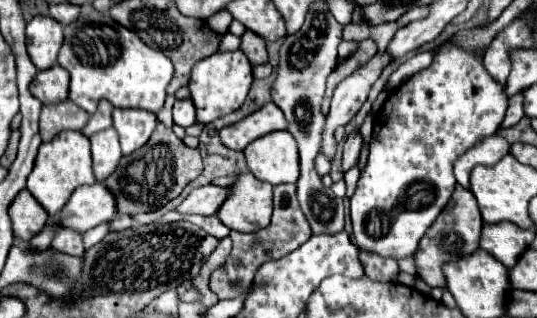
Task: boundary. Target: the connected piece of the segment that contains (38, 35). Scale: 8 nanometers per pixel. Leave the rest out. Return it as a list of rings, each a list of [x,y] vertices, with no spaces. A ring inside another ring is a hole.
[[[35,16],[25,30],[27,52],[39,70],[47,70],[57,62],[63,40],[63,26],[49,16]]]

